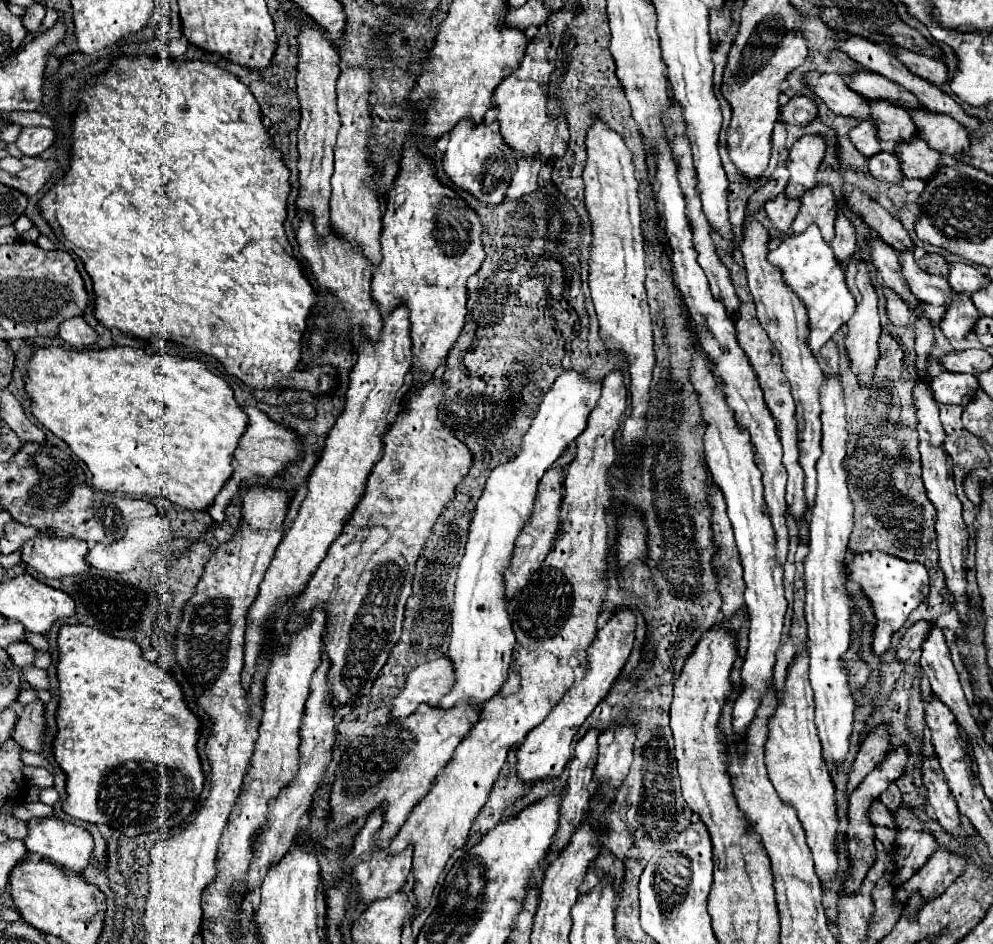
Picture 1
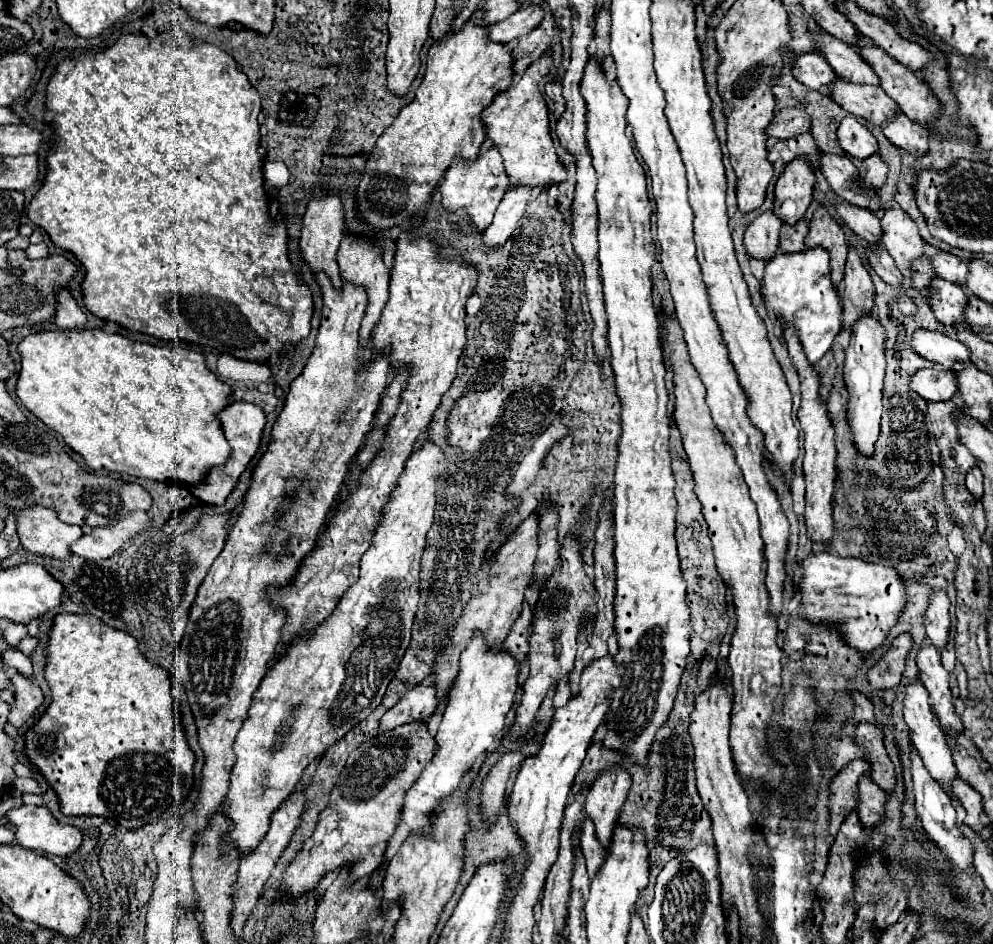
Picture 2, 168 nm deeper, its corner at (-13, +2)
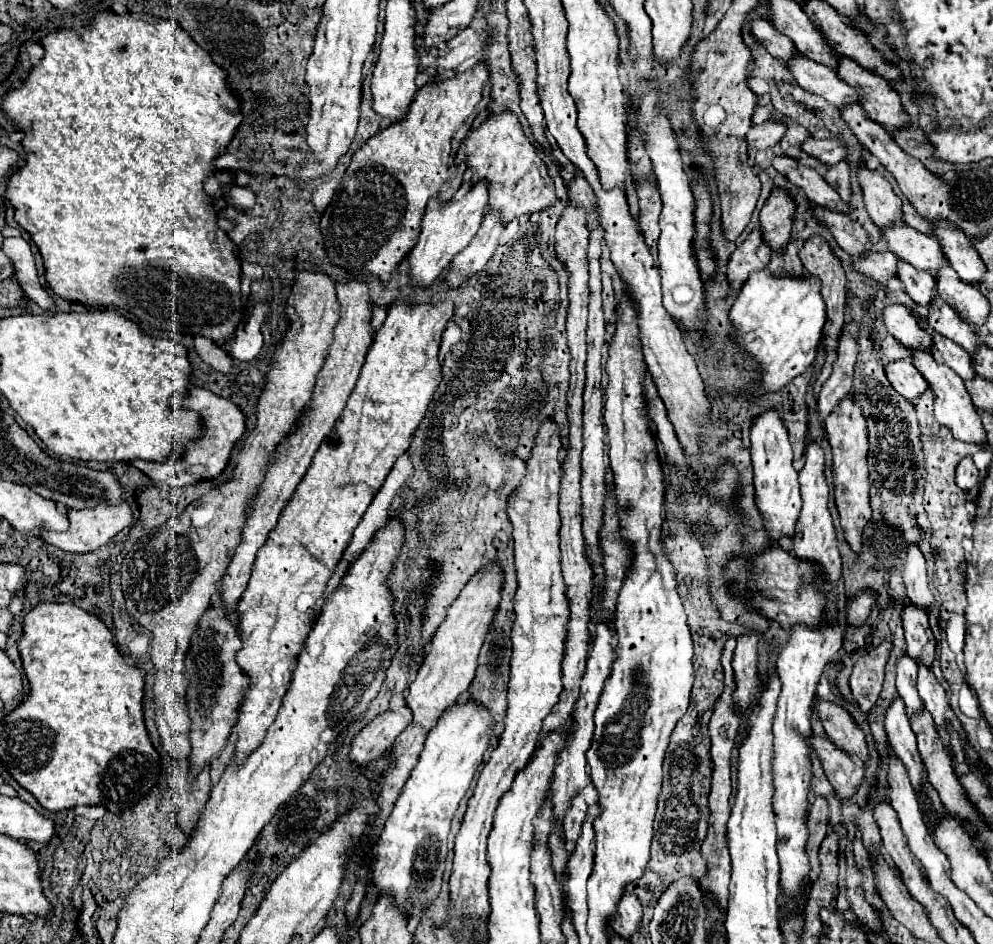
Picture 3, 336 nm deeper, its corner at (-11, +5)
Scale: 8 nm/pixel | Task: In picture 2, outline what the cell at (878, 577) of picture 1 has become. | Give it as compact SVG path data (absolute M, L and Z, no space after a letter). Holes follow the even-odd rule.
M812 553L808 559L802 561L802 579L798 583L798 589L802 591L802 611L800 615L814 621L814 623L834 623L842 629L846 643L860 649L862 653L872 653L882 647L886 641L888 631L898 623L898 617L908 605L906 595L906 579L898 573L894 567L884 567L880 563L870 563L856 557L840 557L832 553Z

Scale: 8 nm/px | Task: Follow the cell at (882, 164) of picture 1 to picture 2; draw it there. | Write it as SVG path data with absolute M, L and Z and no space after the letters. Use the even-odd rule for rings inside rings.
M876 153L868 159L858 161L858 173L864 179L864 183L872 185L874 189L880 189L886 183L888 177L888 165L882 161L882 157Z

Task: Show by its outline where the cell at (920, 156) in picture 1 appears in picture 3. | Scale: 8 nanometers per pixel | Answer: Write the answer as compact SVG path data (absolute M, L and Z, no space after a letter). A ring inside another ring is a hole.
M836 52L834 56L838 56L838 78L858 92L858 102L874 122L884 126L890 134L908 126L908 116L902 112L898 94L882 76L872 74L846 56L840 56Z

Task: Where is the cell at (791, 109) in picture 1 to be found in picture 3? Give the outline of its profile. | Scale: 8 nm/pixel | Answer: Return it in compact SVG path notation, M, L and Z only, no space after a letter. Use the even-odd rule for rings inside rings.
M764 122L758 126L752 126L746 134L746 144L750 150L766 150L780 142L782 138L782 126L778 122Z

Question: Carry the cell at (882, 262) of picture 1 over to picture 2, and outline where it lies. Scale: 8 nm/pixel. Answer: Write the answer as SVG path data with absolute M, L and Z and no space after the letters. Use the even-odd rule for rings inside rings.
M846 201L840 203L836 207L836 211L842 217L842 221L856 235L860 235L862 239L866 239L868 245L880 245L880 241L882 241L882 225L880 225L880 219L872 211L848 205Z

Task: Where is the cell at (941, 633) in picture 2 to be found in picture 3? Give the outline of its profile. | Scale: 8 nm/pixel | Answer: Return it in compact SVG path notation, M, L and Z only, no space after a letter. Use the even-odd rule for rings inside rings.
M914 544L906 548L906 562L904 562L902 578L904 578L906 594L910 596L912 602L916 604L932 602L932 592L928 588L928 576L926 576L926 560L920 548Z

